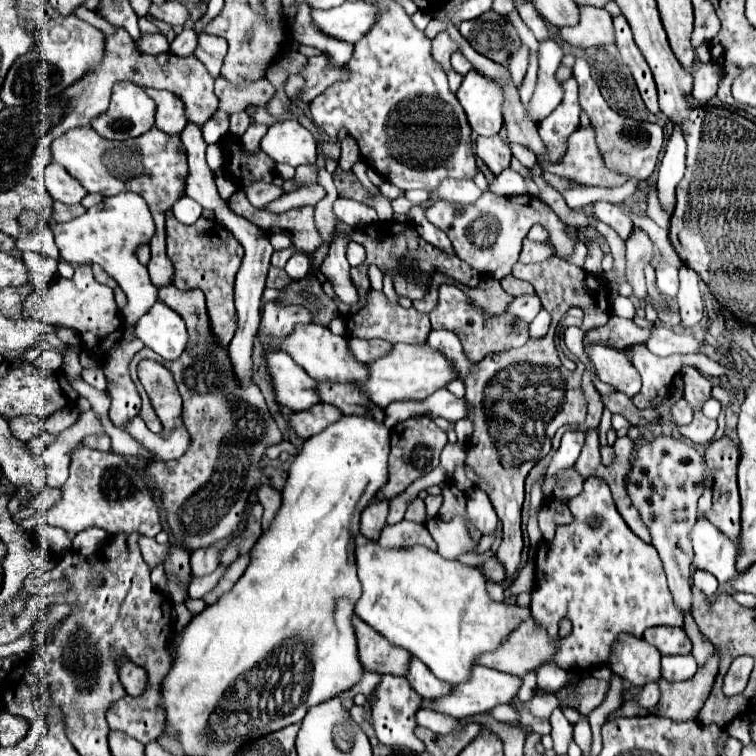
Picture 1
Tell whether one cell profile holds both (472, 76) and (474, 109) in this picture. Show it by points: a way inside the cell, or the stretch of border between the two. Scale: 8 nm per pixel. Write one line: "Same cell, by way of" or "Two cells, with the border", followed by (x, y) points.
Same cell, by way of (473, 93)

